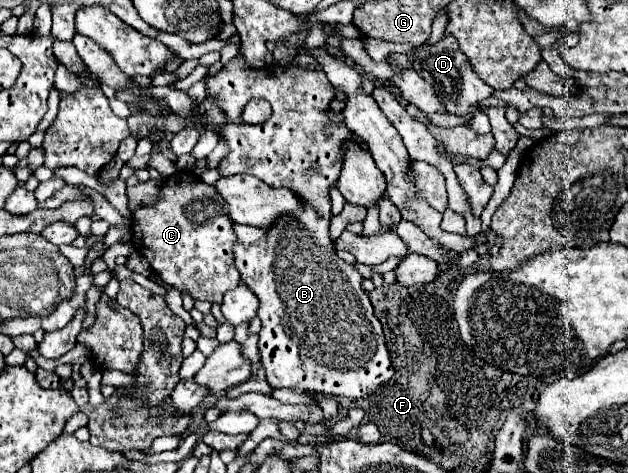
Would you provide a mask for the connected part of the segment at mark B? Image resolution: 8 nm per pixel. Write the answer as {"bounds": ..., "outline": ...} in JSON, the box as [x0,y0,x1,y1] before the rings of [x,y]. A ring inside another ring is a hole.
{"bounds":[206,55,394,399],"outline":[[[236,55],[222,71],[218,71],[216,75],[206,75],[206,97],[212,97],[216,101],[216,105],[224,111],[226,115],[226,123],[220,129],[220,137],[224,137],[224,141],[228,143],[228,153],[222,157],[218,171],[222,177],[230,177],[230,175],[238,175],[238,173],[248,173],[258,177],[260,181],[264,181],[266,185],[272,187],[286,187],[292,189],[296,193],[300,193],[306,201],[304,201],[304,209],[300,209],[300,213],[292,213],[292,217],[282,217],[280,221],[276,221],[276,225],[270,225],[266,231],[266,237],[254,243],[244,245],[242,241],[236,241],[234,245],[234,257],[236,257],[236,267],[240,271],[242,281],[254,291],[254,295],[260,299],[260,307],[258,307],[258,317],[262,319],[262,329],[260,329],[260,341],[258,341],[258,349],[260,349],[260,357],[264,363],[264,371],[266,371],[266,381],[270,383],[270,387],[286,387],[286,389],[294,389],[294,391],[306,391],[306,393],[316,393],[316,395],[344,395],[350,399],[356,397],[364,397],[368,393],[372,393],[378,385],[386,383],[392,375],[394,369],[390,365],[390,355],[384,343],[384,333],[382,333],[382,325],[380,321],[374,317],[374,309],[372,303],[366,295],[366,291],[362,289],[362,275],[356,271],[354,265],[348,265],[346,261],[342,261],[336,255],[334,243],[330,239],[330,219],[332,219],[332,211],[330,211],[330,189],[336,185],[340,169],[342,169],[342,159],[344,159],[344,149],[348,141],[360,141],[350,129],[344,129],[344,119],[340,115],[328,115],[330,111],[330,101],[334,99],[334,89],[328,85],[328,79],[324,77],[324,71],[316,71],[310,67],[268,67],[268,69],[252,69],[250,65],[244,65],[244,61],[240,61],[240,55]],[[250,99],[266,99],[272,105],[272,117],[264,123],[258,125],[248,125],[242,121],[242,111],[246,107],[246,103]]]}

